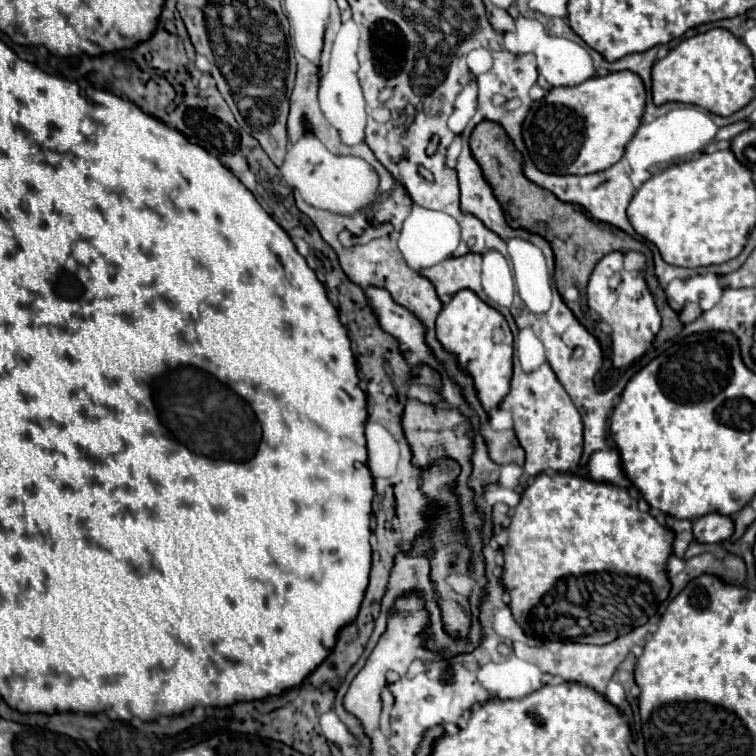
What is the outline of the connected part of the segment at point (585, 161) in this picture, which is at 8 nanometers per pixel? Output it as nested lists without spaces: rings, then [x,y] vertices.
[[[629,70],[611,72],[607,76],[593,76],[579,86],[551,88],[545,98],[531,104],[529,114],[523,122],[523,142],[529,148],[529,156],[535,166],[545,172],[545,168],[555,168],[555,174],[593,174],[611,168],[623,156],[627,142],[641,124],[645,110],[645,86],[641,78]]]

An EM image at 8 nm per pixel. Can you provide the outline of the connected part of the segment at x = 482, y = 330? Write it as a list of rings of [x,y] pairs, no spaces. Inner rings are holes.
[[[457,292],[437,318],[437,340],[445,352],[457,358],[459,368],[473,378],[483,410],[489,412],[499,406],[509,392],[509,372],[513,370],[513,334],[505,318],[473,292]]]

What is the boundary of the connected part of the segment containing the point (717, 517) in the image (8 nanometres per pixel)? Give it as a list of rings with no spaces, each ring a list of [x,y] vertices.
[[[705,514],[693,522],[693,536],[701,544],[721,544],[733,534],[733,520],[721,514]]]

